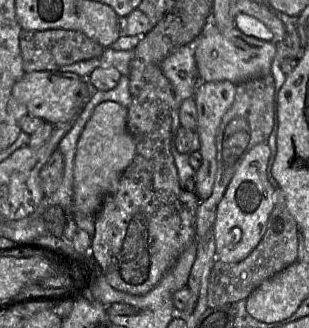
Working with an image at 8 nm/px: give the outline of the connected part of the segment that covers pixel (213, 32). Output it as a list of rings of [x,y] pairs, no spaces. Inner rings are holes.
[[[211,20],[206,24],[201,34],[192,42],[199,81],[230,81],[237,85],[252,78],[271,74],[271,64],[276,54],[275,45],[269,41],[253,36],[247,36],[234,27],[230,31],[220,31]]]

